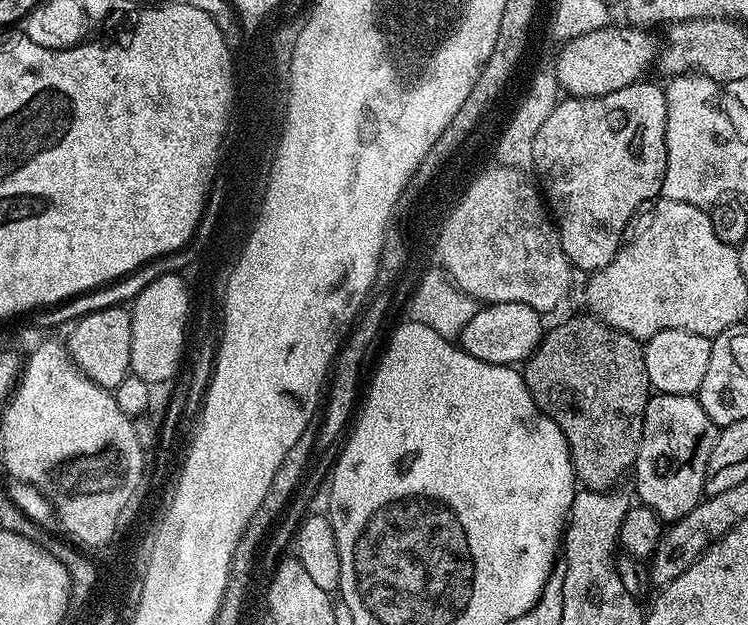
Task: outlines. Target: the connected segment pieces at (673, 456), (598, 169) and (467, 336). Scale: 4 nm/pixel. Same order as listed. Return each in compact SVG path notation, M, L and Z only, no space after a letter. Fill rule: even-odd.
M649 395L644 433L634 465L639 503L656 511L664 522L675 522L690 514L705 495L706 470L717 435L718 425L702 410L695 395Z
M637 82L601 96L561 99L533 140L535 171L560 231L562 250L573 269L581 268L585 274L596 272L616 257L622 247L620 231L643 204L651 205L662 193L666 174L665 89L644 83Z
M498 302L477 307L476 313L466 323L458 337L458 343L465 352L474 358L491 364L523 365L531 356L540 339L544 337L546 324L543 324L541 313L522 302Z

